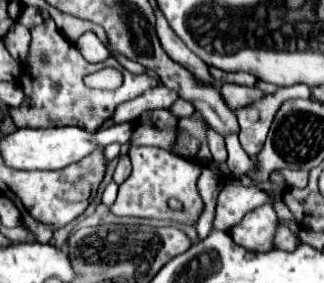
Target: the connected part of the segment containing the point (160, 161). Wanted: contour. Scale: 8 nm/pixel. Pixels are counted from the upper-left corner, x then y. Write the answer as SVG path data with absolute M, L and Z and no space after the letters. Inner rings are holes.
M132 147L128 155L132 161L132 175L120 185L118 199L110 207L110 211L114 215L124 215L124 217L148 217L148 219L196 225L198 217L204 211L204 201L196 187L198 177L204 169L204 163L198 159L184 159L184 157L172 155L166 149L158 149L158 147ZM170 197L182 201L184 209L182 211L168 209L166 201Z

